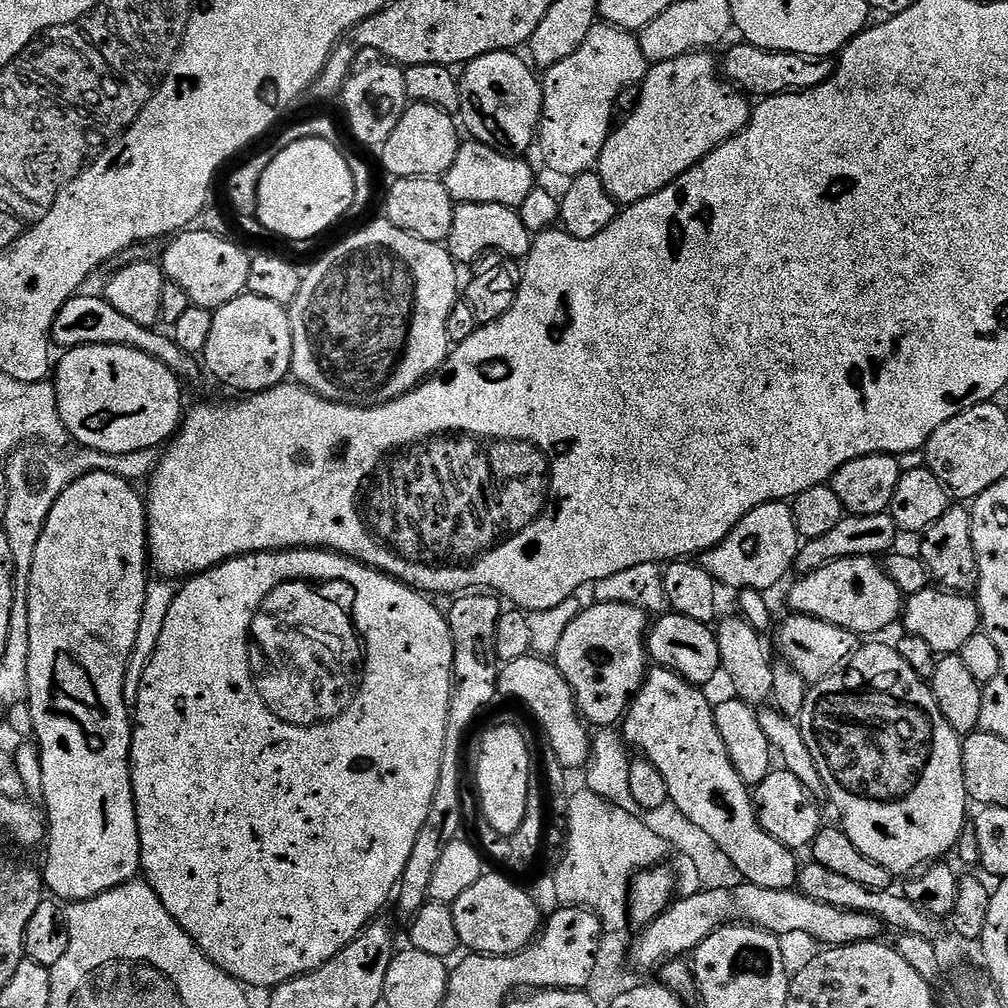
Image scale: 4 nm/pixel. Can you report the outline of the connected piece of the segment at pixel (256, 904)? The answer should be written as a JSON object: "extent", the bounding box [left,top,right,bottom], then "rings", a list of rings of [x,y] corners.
{"extent":[132,548,454,990],"rings":[[[298,548],[279,552],[252,552],[249,556],[236,556],[225,564],[217,564],[207,572],[199,573],[183,581],[179,585],[174,602],[170,602],[170,614],[166,614],[166,626],[162,626],[162,638],[158,638],[158,646],[146,666],[146,674],[142,674],[142,686],[138,690],[138,698],[134,701],[134,723],[132,725],[132,793],[136,803],[136,821],[140,835],[140,872],[143,879],[158,894],[162,906],[192,936],[194,943],[208,955],[212,961],[226,974],[230,974],[249,989],[265,988],[271,990],[284,984],[296,976],[305,976],[316,968],[321,968],[338,955],[346,945],[377,919],[376,916],[384,907],[389,907],[394,893],[402,878],[402,870],[406,870],[406,861],[414,850],[414,842],[418,839],[418,830],[422,830],[426,822],[426,814],[430,814],[430,806],[434,802],[434,790],[438,790],[438,778],[442,770],[442,754],[446,742],[446,722],[452,697],[452,663],[454,662],[454,642],[450,634],[448,617],[439,612],[431,604],[429,597],[416,591],[409,584],[404,584],[384,572],[341,556],[339,552],[321,550],[319,548]]]}

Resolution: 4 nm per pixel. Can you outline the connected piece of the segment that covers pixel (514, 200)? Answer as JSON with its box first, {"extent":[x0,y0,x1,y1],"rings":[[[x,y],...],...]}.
{"extent":[442,142,538,209],"rings":[[[476,142],[461,143],[450,170],[444,173],[442,179],[450,198],[456,204],[501,204],[515,209],[526,202],[526,198],[538,184],[531,166],[524,158],[501,154],[496,150],[485,150]]]}

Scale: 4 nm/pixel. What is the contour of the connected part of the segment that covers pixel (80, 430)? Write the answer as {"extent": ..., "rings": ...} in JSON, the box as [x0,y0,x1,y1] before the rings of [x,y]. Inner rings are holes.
{"extent":[54,344,182,454],"rings":[[[113,344],[73,348],[61,356],[54,368],[58,410],[65,433],[84,444],[80,446],[106,454],[134,454],[134,450],[159,449],[176,435],[182,423],[182,380],[162,362]]]}

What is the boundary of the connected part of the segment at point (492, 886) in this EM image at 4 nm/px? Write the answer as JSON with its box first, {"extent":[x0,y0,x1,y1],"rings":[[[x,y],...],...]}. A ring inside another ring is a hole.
{"extent":[450,874,542,956],"rings":[[[485,874],[481,876],[462,898],[458,898],[450,906],[454,914],[454,926],[458,930],[458,938],[461,945],[469,953],[481,956],[513,956],[516,952],[523,952],[533,940],[536,939],[542,928],[542,916],[540,920],[540,908],[536,905],[536,900],[524,888],[519,888],[512,880],[507,880],[504,876],[491,876]]]}

